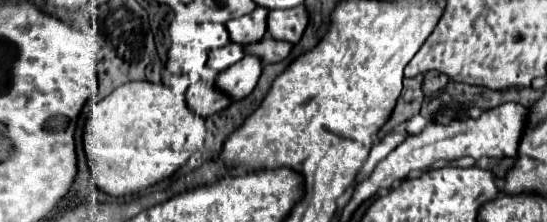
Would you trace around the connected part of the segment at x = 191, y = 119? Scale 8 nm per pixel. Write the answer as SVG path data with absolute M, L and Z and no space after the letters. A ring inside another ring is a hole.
M167 73L163 83L147 83L147 81L135 81L135 83L125 83L123 87L117 87L111 95L101 99L85 127L85 153L89 159L89 169L95 181L97 189L103 189L109 195L123 197L129 193L139 193L147 189L149 185L155 185L169 175L173 175L205 141L207 127L205 127L205 117L195 115L185 101L185 95L175 95L171 86L176 85L176 81L183 81Z

